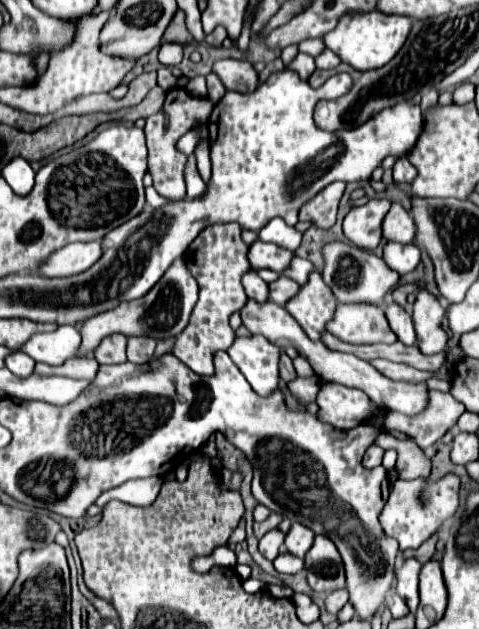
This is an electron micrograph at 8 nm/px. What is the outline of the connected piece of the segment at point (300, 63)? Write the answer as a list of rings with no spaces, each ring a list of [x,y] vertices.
[[[298,52],[298,54],[294,56],[294,60],[292,60],[286,68],[298,72],[298,76],[300,76],[302,80],[308,80],[310,72],[316,70],[316,66],[314,66],[314,58],[308,56],[308,54],[304,54],[304,52]]]

